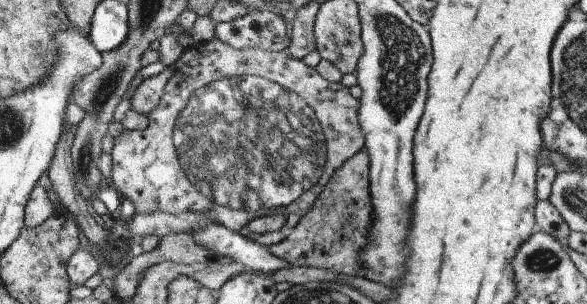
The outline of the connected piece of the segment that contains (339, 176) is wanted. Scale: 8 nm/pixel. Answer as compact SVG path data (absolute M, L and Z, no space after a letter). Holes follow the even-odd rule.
M364 149L345 161L326 182L312 207L299 218L294 228L285 232L286 238L277 244L271 244L267 250L288 265L331 268L341 270L344 275L362 276L358 251L366 247L366 231L372 219L369 187L369 159ZM362 221L362 237L360 223Z

